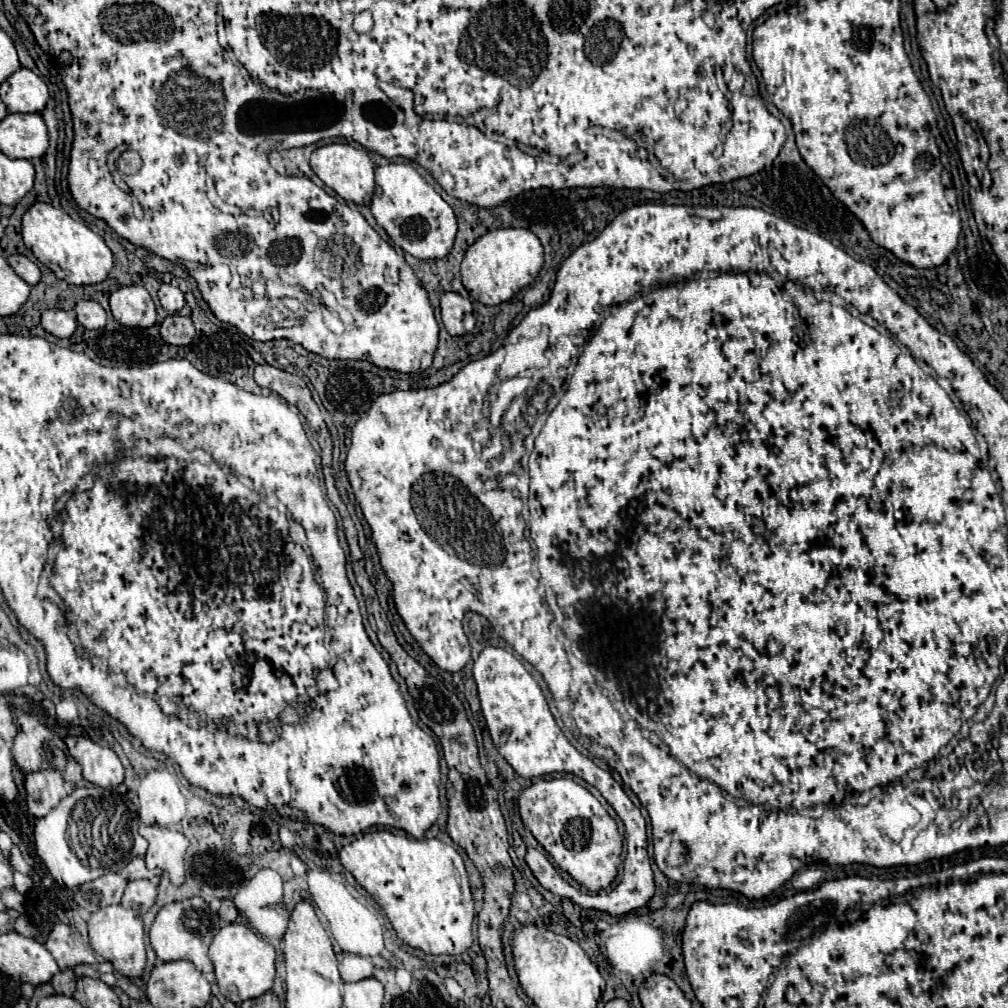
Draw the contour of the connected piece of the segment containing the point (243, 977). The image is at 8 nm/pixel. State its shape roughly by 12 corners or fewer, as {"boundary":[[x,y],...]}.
{"boundary":[[242,923],[224,925],[208,957],[226,999],[272,989],[274,947]]}

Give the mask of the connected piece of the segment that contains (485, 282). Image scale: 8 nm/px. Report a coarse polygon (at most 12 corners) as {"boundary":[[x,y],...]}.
{"boundary":[[528,229],[478,237],[460,275],[472,299],[500,305],[532,285],[544,249]]}

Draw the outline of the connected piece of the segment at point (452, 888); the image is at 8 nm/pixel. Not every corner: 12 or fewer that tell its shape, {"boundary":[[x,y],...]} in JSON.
{"boundary":[[372,831],[340,863],[402,943],[472,945],[474,899],[452,845]]}

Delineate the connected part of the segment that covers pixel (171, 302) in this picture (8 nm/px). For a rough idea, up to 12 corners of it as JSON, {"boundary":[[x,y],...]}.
{"boundary":[[168,283],[158,289],[160,305],[168,313],[184,307],[184,293]]}

